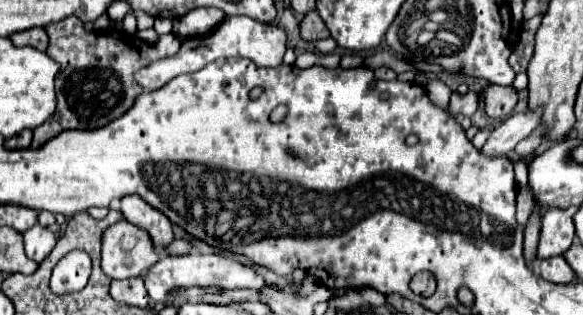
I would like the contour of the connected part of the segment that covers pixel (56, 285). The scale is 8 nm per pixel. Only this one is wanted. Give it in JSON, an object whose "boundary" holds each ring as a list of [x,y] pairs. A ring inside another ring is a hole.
{"boundary":[[[71,251],[59,259],[51,275],[51,291],[57,295],[81,291],[91,275],[91,257],[85,251]]]}

